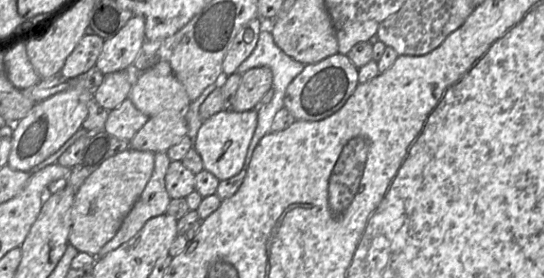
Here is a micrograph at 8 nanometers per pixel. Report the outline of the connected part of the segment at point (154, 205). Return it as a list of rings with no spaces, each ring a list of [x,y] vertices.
[[[166,152],[154,153],[154,169],[148,183],[115,236],[95,255],[96,260],[130,240],[150,218],[166,213],[171,200],[165,188],[170,162]]]

